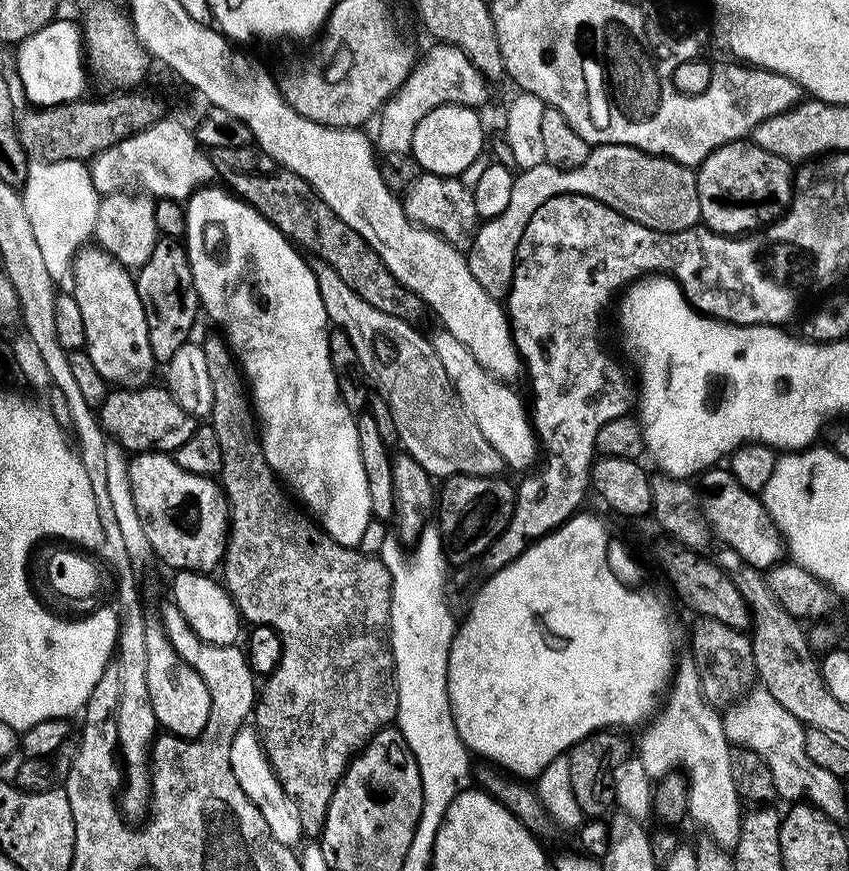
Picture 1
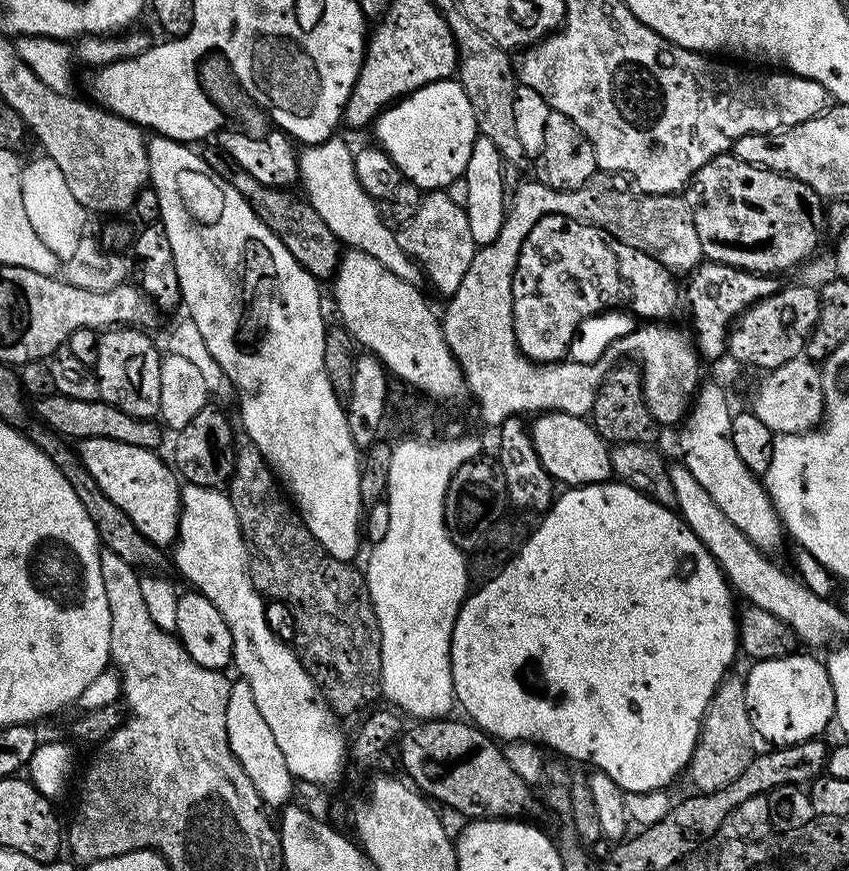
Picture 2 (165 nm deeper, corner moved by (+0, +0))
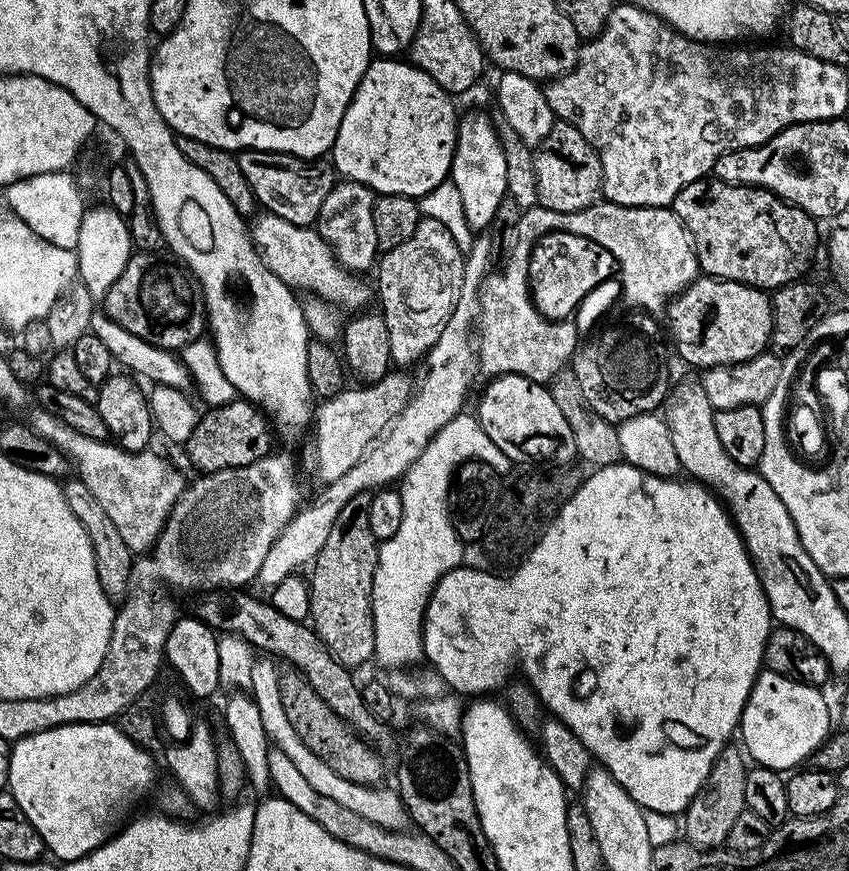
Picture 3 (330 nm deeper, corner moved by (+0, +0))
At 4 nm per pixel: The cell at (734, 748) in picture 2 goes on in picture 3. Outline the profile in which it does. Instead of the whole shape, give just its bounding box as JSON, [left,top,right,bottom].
[682,746,749,848]

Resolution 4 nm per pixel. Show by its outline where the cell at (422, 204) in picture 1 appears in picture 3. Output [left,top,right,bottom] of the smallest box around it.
[374,218,465,365]

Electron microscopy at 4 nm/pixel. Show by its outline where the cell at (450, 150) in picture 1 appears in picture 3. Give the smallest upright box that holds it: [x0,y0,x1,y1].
[330,58,458,198]

